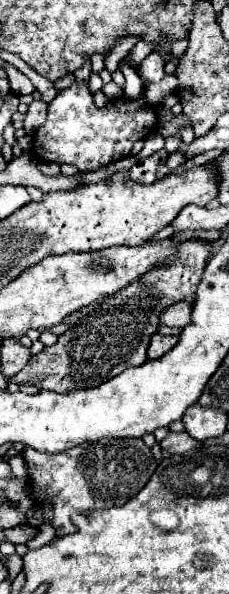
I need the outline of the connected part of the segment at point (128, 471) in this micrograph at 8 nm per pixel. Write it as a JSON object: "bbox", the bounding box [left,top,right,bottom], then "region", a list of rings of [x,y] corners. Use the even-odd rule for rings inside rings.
{"bbox":[23,439,157,537],"region":[[[101,439],[77,445],[65,453],[37,453],[25,447],[23,459],[29,469],[31,489],[45,489],[53,503],[53,529],[57,537],[77,531],[71,521],[73,513],[87,513],[127,503],[153,475],[157,461],[143,439]]]}

